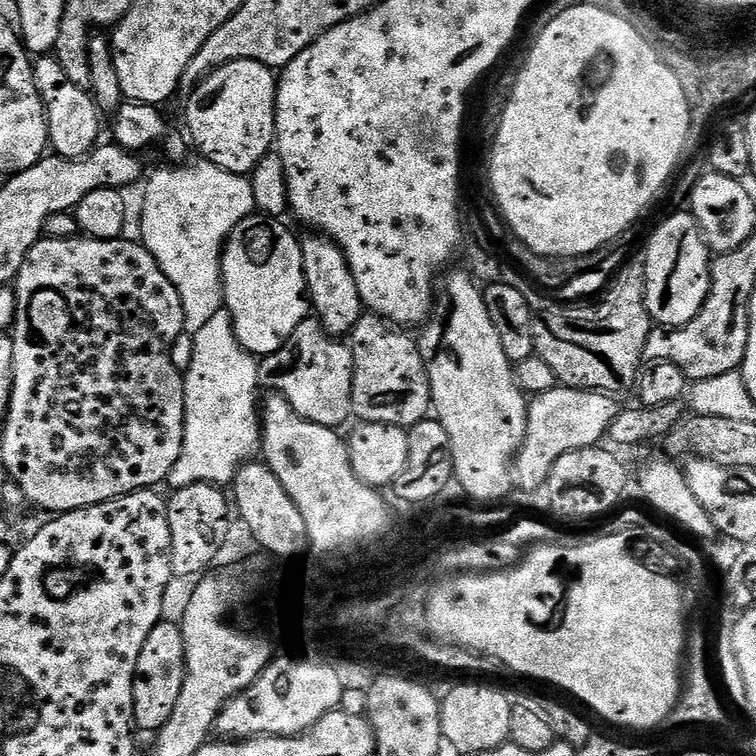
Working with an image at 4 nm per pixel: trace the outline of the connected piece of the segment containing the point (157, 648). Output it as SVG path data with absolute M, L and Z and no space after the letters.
M161 622L150 630L150 638L146 638L146 646L142 646L142 654L138 654L138 666L136 667L136 677L132 685L134 686L134 724L137 729L140 728L149 734L155 734L160 731L162 726L166 726L170 714L174 714L174 705L178 703L178 694L182 694L182 686L186 682L186 646L182 638L182 630L179 623Z

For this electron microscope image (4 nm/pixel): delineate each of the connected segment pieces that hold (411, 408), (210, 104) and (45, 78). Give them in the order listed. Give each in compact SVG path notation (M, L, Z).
M365 311L359 318L350 333L350 347L352 350L352 416L357 421L366 424L385 424L386 426L398 426L399 428L413 428L418 422L429 419L432 412L432 391L430 390L430 378L426 374L426 366L422 362L420 345L415 335L407 336L401 325L393 324L384 316L377 316L376 313Z
M239 60L238 62L226 62L226 66L218 66L217 68L215 68L214 71L212 71L211 74L209 74L209 76L205 76L203 80L200 81L199 84L196 85L195 88L191 89L191 91L189 91L187 93L188 95L188 132L187 135L190 137L191 140L191 136L192 135L192 140L194 143L196 143L196 148L199 153L199 155L201 157L203 157L203 159L208 160L209 162L211 162L211 164L213 164L214 166L222 166L222 170L230 170L230 174L238 174L239 176L248 176L250 173L252 173L253 170L256 169L256 167L258 166L258 162L262 162L262 158L266 158L266 154L270 151L273 151L275 142L276 142L276 86L278 83L278 76L277 73L275 71L273 71L273 69L267 68L265 66L265 64L263 64L262 62L254 62L253 60Z
M44 54L33 63L34 82L38 86L38 94L44 99L48 113L48 142L51 151L67 160L76 160L86 156L97 147L100 136L100 119L102 113L89 89L73 82L62 63L54 54Z

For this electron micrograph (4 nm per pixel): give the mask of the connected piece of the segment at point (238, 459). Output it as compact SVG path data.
M221 310L218 314L214 314L214 318L209 318L206 326L202 326L202 330L198 330L194 334L194 358L190 358L190 366L188 371L183 373L184 378L184 441L182 442L182 454L178 458L178 462L174 462L174 470L170 470L166 481L169 489L175 490L182 486L194 486L195 484L214 484L217 486L231 485L236 479L236 472L249 462L257 459L258 453L262 448L262 416L258 411L258 400L256 404L256 392L261 391L260 387L260 366L257 357L251 356L238 342L238 334L234 334L234 322L232 315L227 310Z

